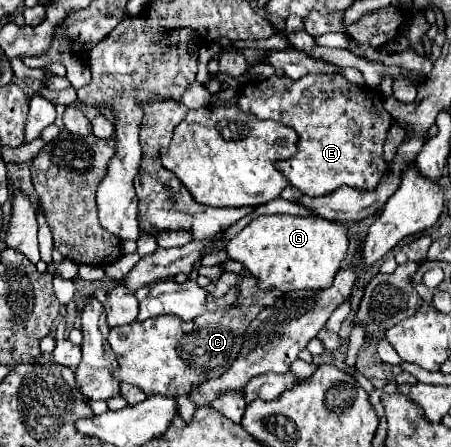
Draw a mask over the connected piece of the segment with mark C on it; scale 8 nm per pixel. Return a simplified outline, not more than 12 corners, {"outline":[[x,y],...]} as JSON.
{"outline":[[222,273],[240,305],[108,335],[118,381],[176,397],[220,377],[278,291]]}

